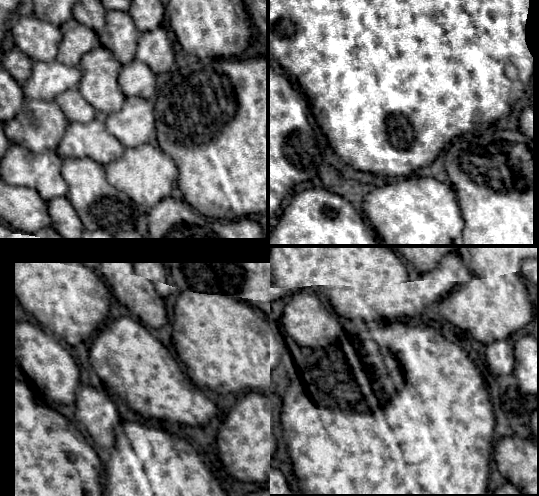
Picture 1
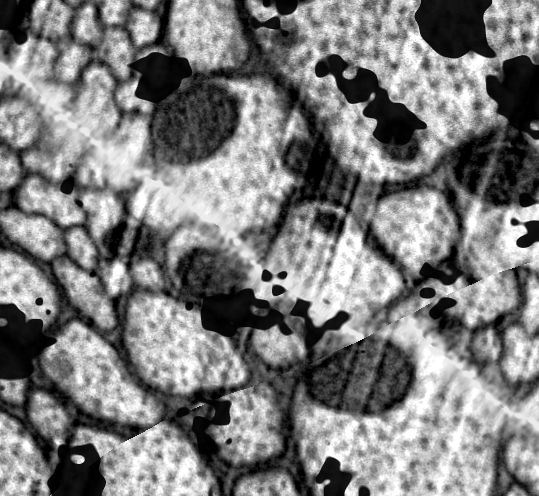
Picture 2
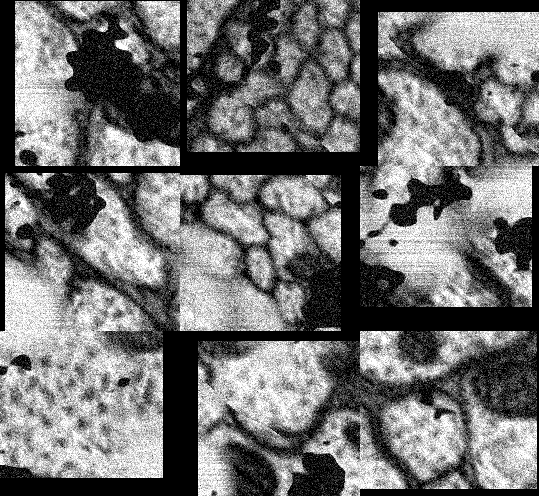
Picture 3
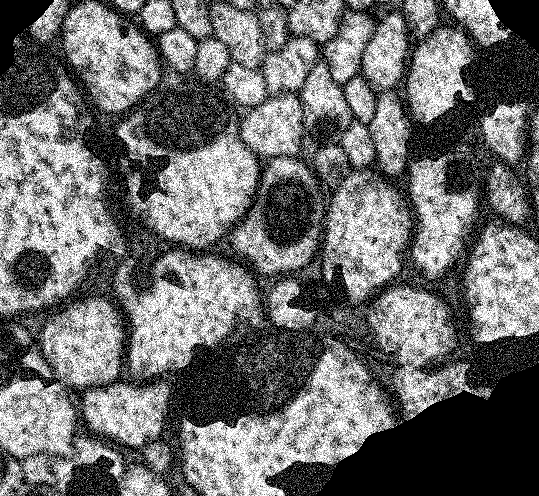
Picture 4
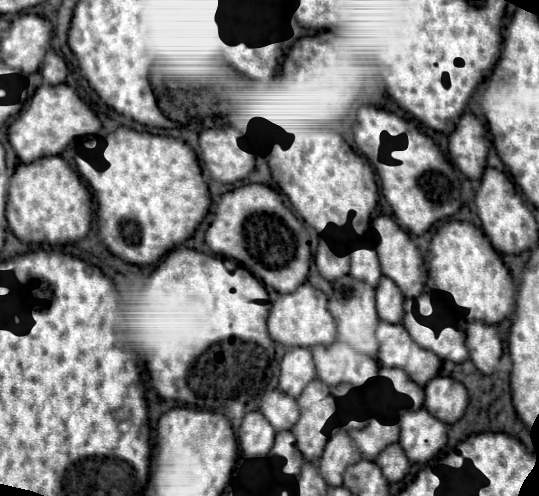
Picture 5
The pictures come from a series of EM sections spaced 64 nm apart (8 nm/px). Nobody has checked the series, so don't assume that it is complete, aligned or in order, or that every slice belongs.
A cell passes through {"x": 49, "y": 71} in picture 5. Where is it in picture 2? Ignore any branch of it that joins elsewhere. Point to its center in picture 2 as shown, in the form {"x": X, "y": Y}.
{"x": 487, "y": 346}

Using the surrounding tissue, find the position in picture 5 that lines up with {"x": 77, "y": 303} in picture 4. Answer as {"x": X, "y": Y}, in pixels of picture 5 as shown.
{"x": 60, "y": 242}

